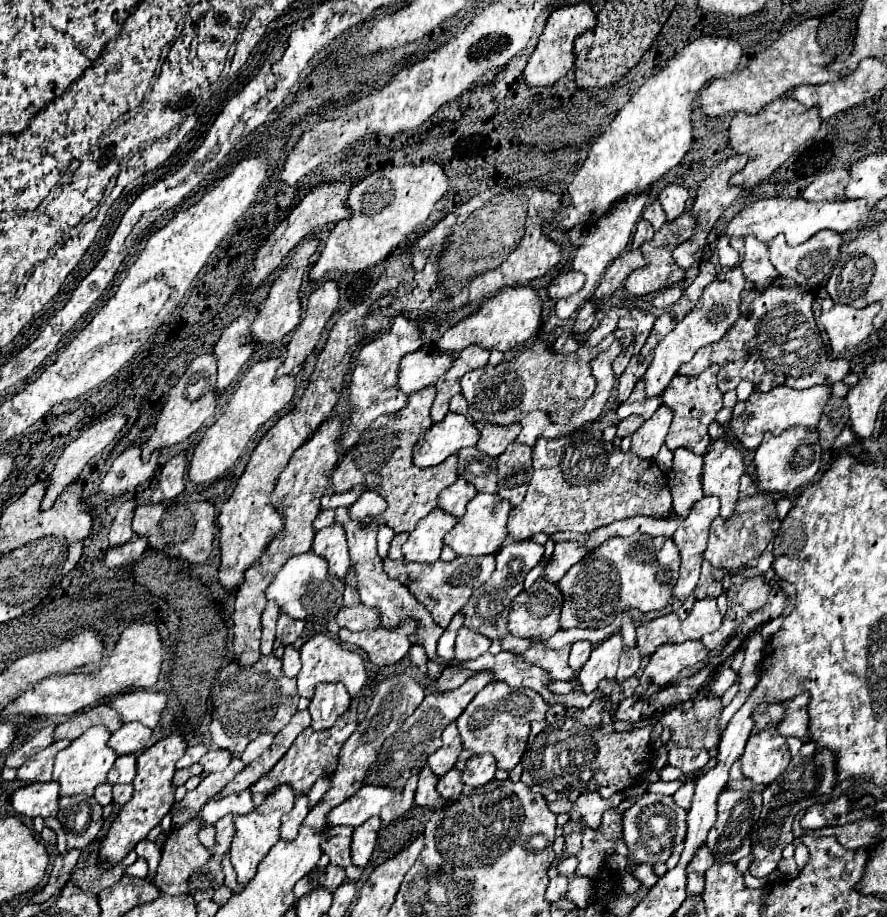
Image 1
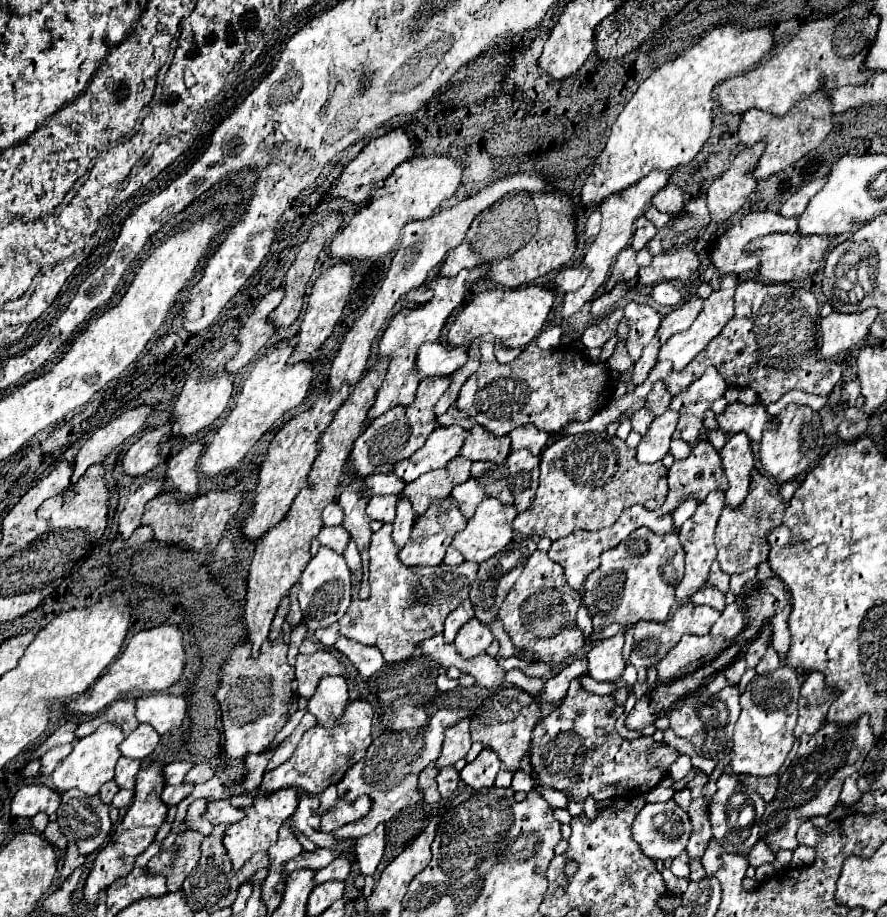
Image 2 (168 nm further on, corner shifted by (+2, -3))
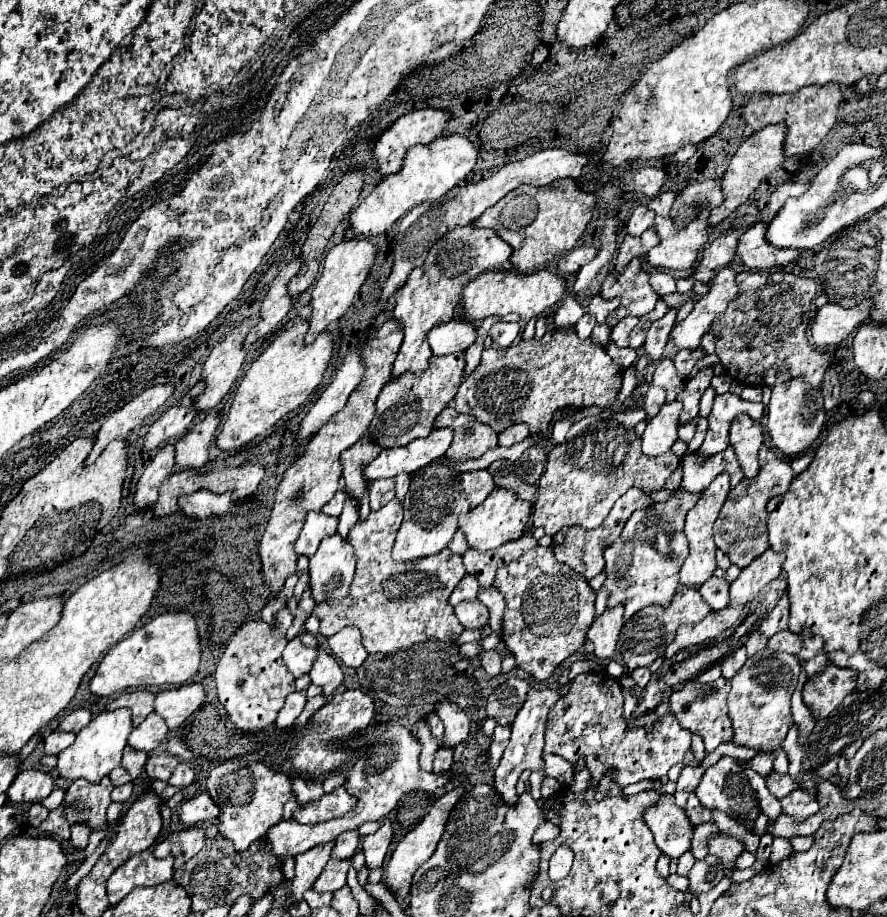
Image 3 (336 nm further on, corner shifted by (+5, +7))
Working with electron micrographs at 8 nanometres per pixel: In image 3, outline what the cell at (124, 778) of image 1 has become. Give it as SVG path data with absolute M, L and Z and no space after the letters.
M129 745L125 747L125 753L123 753L123 761L121 761L121 765L129 771L129 775L131 775L133 779L137 779L137 777L141 775L141 771L143 771L143 767L145 767L145 761L147 761L147 753L135 751L135 749L131 749Z

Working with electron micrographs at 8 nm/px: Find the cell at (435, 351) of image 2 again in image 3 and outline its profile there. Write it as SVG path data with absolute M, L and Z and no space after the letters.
M451 319L433 327L433 331L427 337L433 355L449 355L465 351L477 339L477 331L475 325L467 323L465 319Z

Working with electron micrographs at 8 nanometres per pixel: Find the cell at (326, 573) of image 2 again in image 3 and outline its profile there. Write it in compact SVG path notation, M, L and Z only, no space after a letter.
M339 533L323 539L319 551L309 559L311 591L317 603L343 599L355 573L355 553L351 543Z

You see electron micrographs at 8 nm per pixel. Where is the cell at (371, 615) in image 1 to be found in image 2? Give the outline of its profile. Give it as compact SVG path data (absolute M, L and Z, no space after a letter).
M382 525L370 541L370 597L354 599L340 623L340 635L364 645L378 645L388 663L412 655L416 641L442 633L444 619L468 599L478 563L464 561L458 567L406 567L398 561L399 548L392 543L392 525Z

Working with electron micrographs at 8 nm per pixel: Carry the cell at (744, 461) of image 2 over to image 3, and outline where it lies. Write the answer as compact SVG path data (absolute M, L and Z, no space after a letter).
M741 413L733 419L729 429L729 439L735 449L735 455L741 463L745 477L755 477L759 473L759 447L763 445L763 427L759 421L753 421L747 413Z

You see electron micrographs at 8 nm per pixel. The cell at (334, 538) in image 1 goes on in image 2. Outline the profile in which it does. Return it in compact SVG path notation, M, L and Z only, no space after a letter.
M322 527L320 533L312 539L312 555L318 551L318 547L326 545L330 549L334 549L336 553L344 553L346 547L350 543L350 535L346 533L346 529L338 527Z

